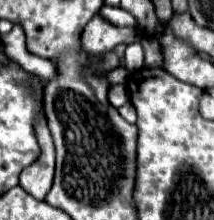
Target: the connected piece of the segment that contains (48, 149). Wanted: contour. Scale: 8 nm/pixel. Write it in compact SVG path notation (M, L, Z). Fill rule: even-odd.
M39 125L39 141L43 145L43 157L41 161L35 161L35 165L23 169L19 176L19 185L35 199L43 201L51 189L55 173L55 147L47 125Z

